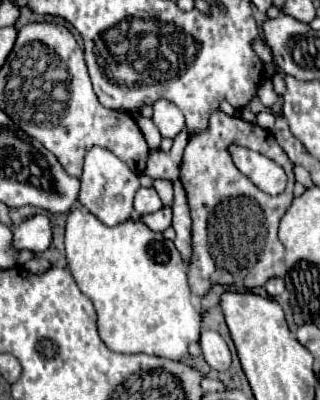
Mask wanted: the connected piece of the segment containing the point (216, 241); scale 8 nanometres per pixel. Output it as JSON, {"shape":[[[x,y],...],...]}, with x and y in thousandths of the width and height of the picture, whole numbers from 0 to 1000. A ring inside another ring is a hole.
{"shape":[[[666,280],[653,320],[591,345],[566,405],[566,460],[603,545],[603,645],[584,665],[597,730],[634,745],[672,710],[728,710],[759,725],[822,715],[841,695],[891,690],[891,620],[866,595],[872,550],[916,505],[916,415],[853,345],[853,335],[791,305]],[[716,360],[784,370],[897,425],[903,455],[891,485],[841,490],[809,475],[766,435],[753,435],[709,380]]]}

